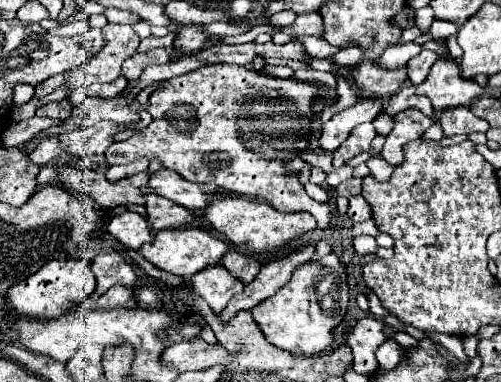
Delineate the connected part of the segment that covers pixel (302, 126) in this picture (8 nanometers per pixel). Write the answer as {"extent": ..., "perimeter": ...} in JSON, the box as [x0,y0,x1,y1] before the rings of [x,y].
{"extent":[105,63,331,229],"perimeter":[[[229,63],[205,65],[199,67],[197,71],[165,81],[163,89],[159,87],[157,91],[153,91],[147,107],[147,111],[153,117],[151,125],[125,141],[111,143],[109,149],[105,151],[105,161],[109,165],[119,165],[119,163],[131,163],[137,157],[147,157],[147,159],[157,157],[161,159],[163,167],[177,171],[181,177],[193,183],[215,181],[217,187],[227,189],[231,193],[247,195],[249,199],[265,199],[277,211],[309,211],[317,219],[317,225],[325,229],[331,225],[329,205],[313,201],[299,183],[299,177],[287,173],[289,159],[307,149],[311,137],[311,123],[313,123],[313,105],[319,91],[321,85],[297,81],[295,77],[281,79]]]}

